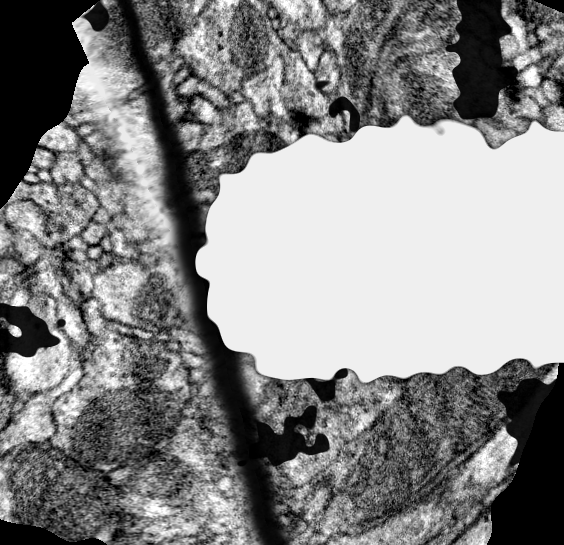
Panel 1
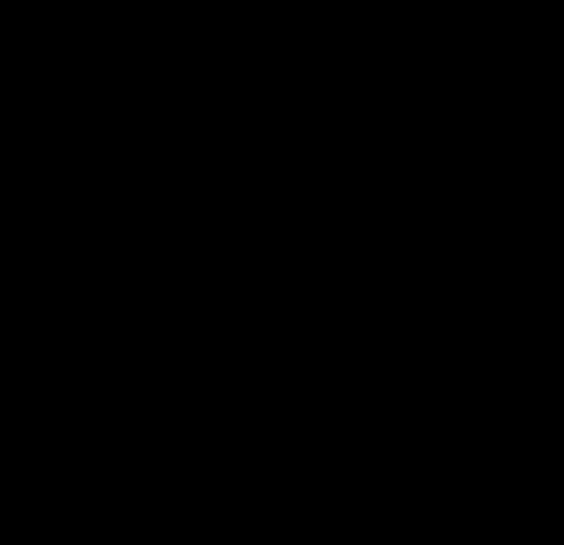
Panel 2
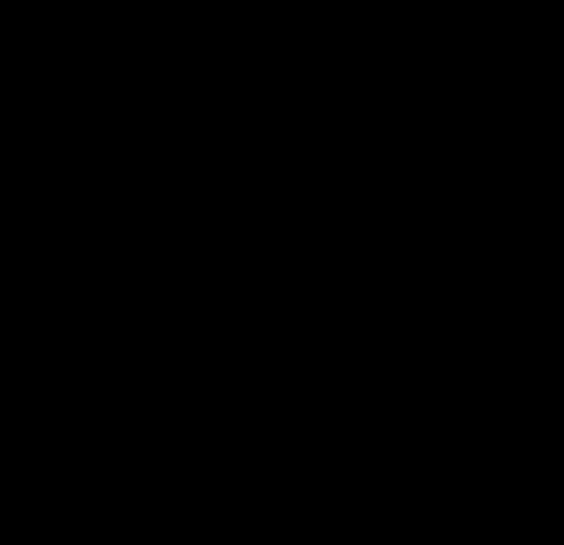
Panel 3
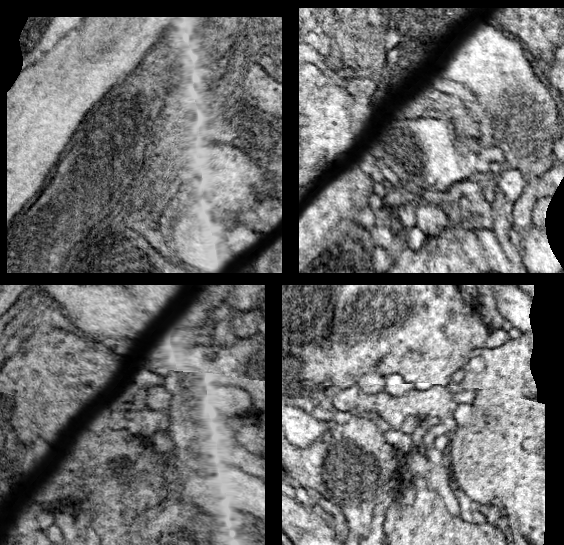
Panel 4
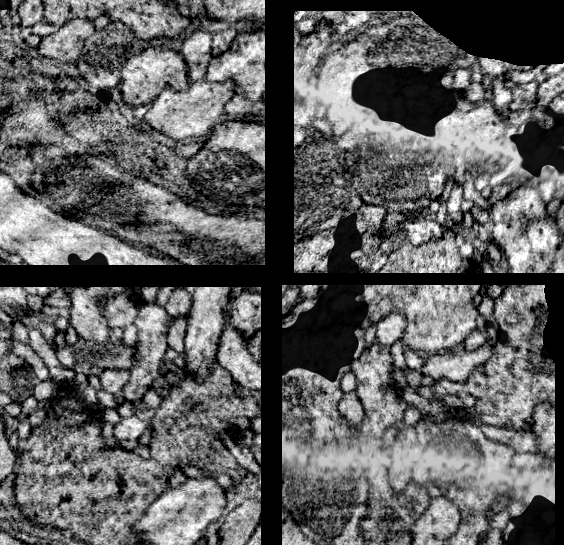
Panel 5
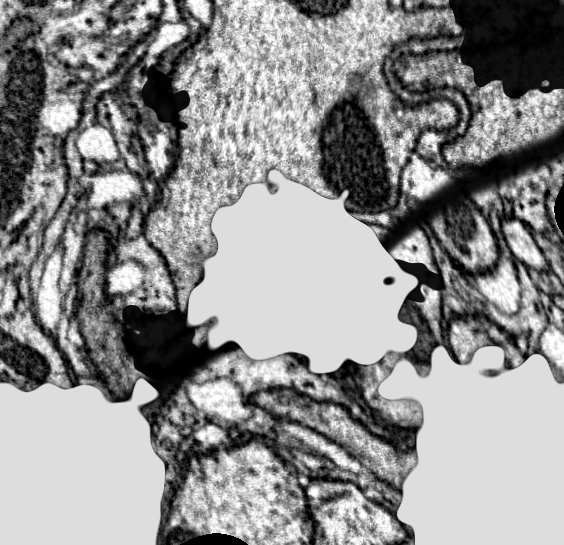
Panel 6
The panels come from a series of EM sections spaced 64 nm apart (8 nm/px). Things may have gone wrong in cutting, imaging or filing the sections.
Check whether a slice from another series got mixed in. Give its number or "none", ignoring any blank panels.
6

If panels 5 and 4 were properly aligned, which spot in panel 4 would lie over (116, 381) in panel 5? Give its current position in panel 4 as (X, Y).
(155, 400)

